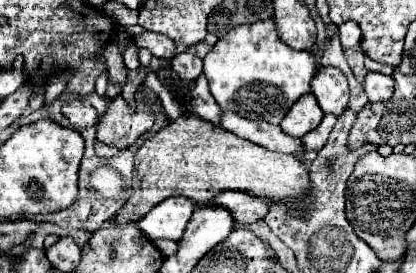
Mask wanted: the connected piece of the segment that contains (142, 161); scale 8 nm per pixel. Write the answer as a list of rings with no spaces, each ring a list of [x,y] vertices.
[[[189,113],[171,121],[139,147],[135,155],[133,195],[115,215],[115,221],[119,225],[135,223],[171,195],[183,195],[195,203],[209,203],[221,191],[245,191],[255,197],[271,199],[273,203],[283,203],[289,213],[295,213],[303,209],[303,199],[311,189],[309,169],[295,155],[263,149]]]

